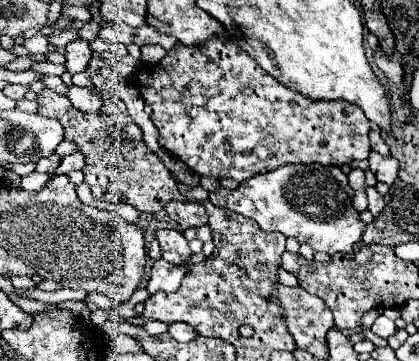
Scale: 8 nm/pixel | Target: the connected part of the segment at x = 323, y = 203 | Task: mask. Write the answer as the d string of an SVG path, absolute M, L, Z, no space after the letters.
M284 164L244 180L236 190L218 188L216 192L210 192L210 202L214 206L252 218L264 232L278 230L286 236L294 236L300 244L306 242L316 252L320 250L330 256L336 252L352 254L354 244L362 240L366 224L352 206L352 198L354 190L350 188L346 174L340 168L322 164Z

